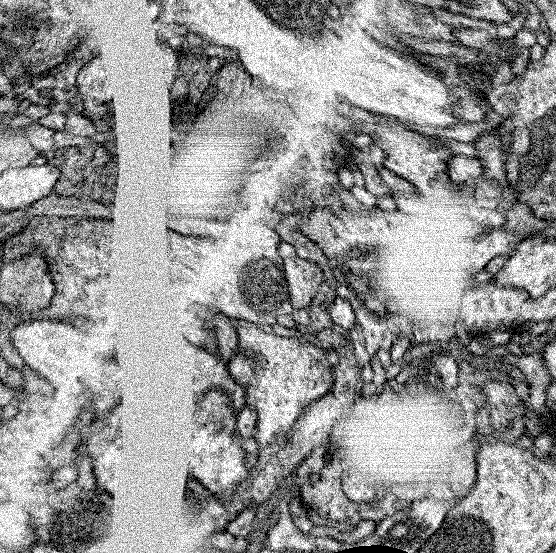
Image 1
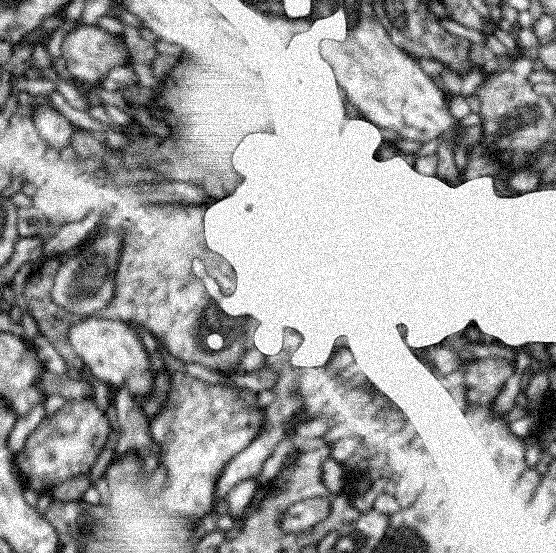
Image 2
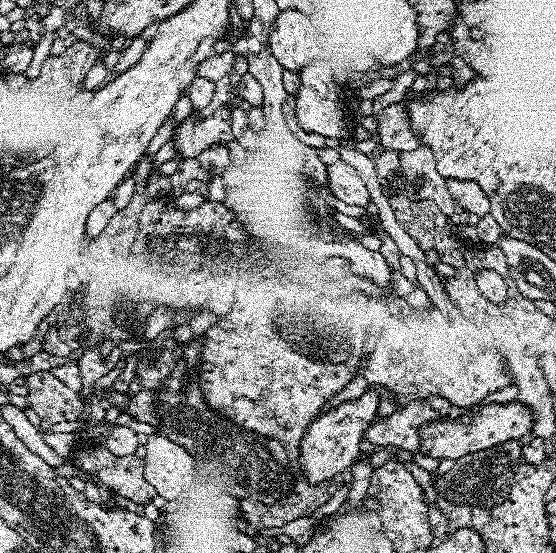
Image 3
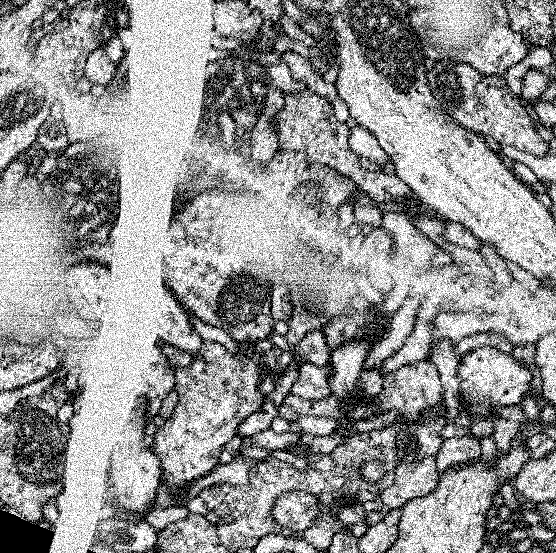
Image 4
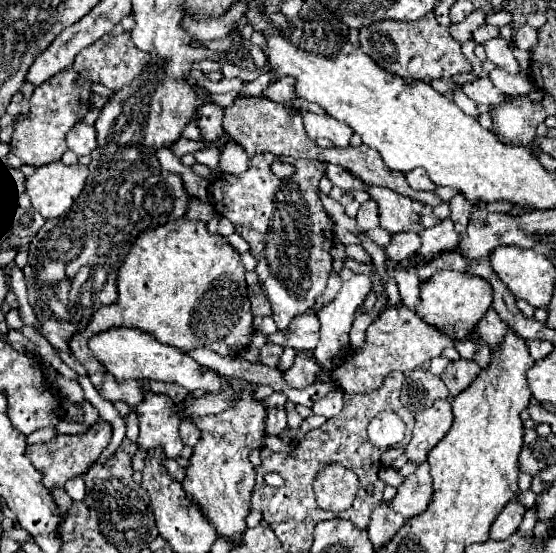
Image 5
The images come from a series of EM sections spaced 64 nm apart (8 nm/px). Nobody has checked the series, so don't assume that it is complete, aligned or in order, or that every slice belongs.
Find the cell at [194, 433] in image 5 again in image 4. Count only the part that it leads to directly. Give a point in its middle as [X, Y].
[172, 400]

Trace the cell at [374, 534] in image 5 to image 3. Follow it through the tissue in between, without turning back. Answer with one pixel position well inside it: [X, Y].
[488, 230]

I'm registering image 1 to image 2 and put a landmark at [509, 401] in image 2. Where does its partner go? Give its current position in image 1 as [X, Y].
[521, 417]

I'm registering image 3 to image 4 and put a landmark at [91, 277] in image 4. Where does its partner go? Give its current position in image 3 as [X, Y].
[320, 448]

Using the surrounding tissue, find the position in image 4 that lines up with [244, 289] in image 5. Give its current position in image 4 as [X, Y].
[268, 285]

